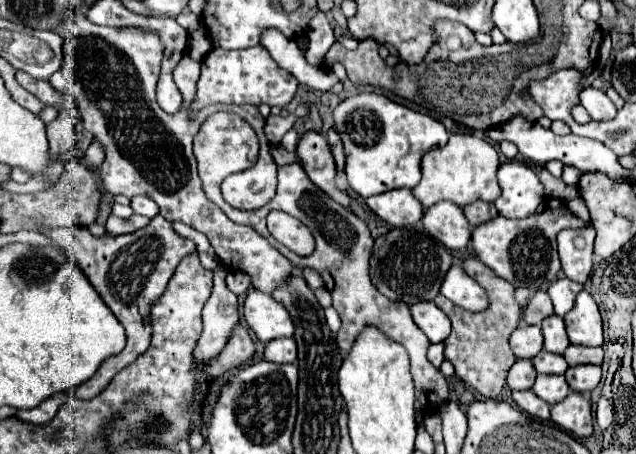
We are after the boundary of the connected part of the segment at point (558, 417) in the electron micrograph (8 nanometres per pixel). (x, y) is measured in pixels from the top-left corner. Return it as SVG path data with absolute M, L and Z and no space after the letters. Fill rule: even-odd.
M570 392L562 402L552 406L552 422L576 438L588 438L592 434L590 400L580 392Z

